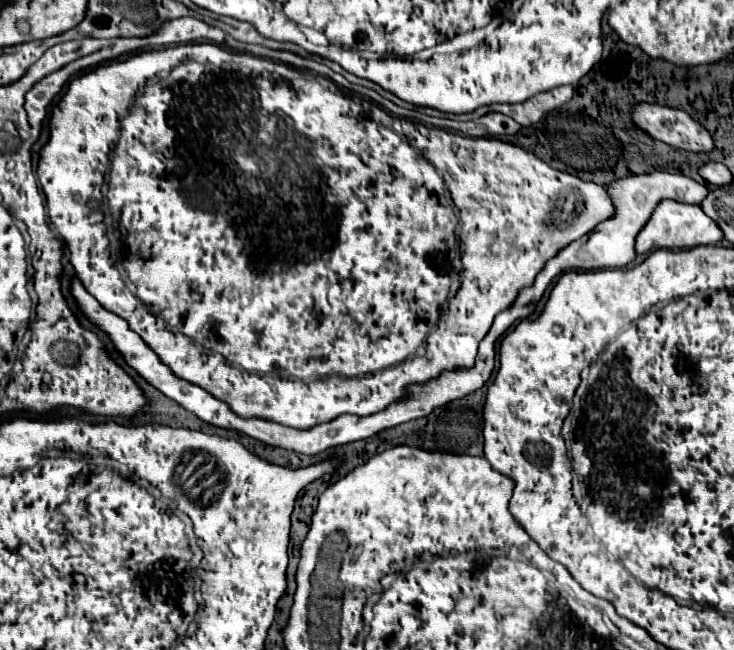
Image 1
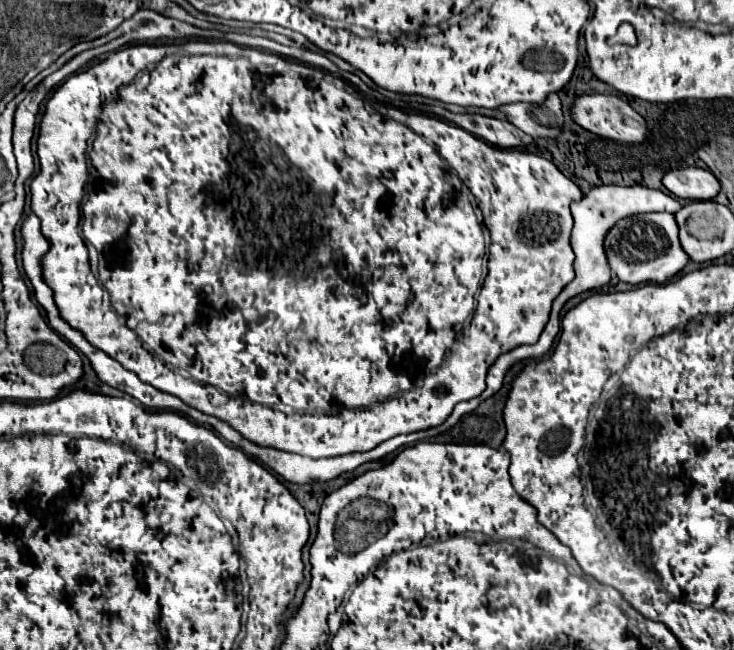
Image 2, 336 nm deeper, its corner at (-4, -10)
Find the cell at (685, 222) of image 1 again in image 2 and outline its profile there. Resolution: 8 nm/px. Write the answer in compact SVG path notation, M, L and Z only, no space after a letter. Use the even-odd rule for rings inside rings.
M642 213L620 219L604 237L610 271L628 285L666 283L690 261L678 243L678 225L672 213Z

